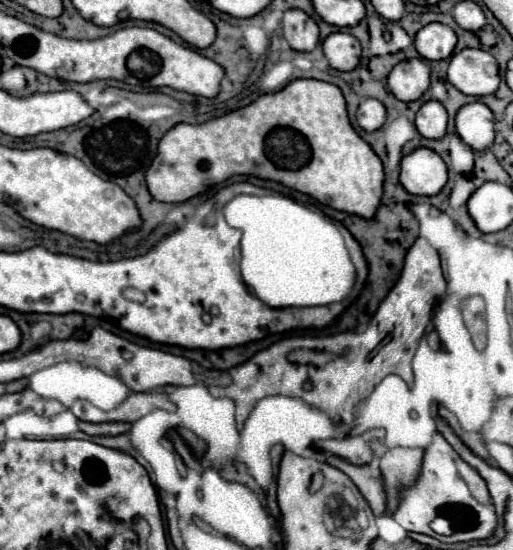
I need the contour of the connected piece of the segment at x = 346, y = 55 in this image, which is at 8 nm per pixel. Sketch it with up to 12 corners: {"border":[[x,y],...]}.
{"border":[[337,31],[323,41],[333,69],[359,65],[361,43]]}

